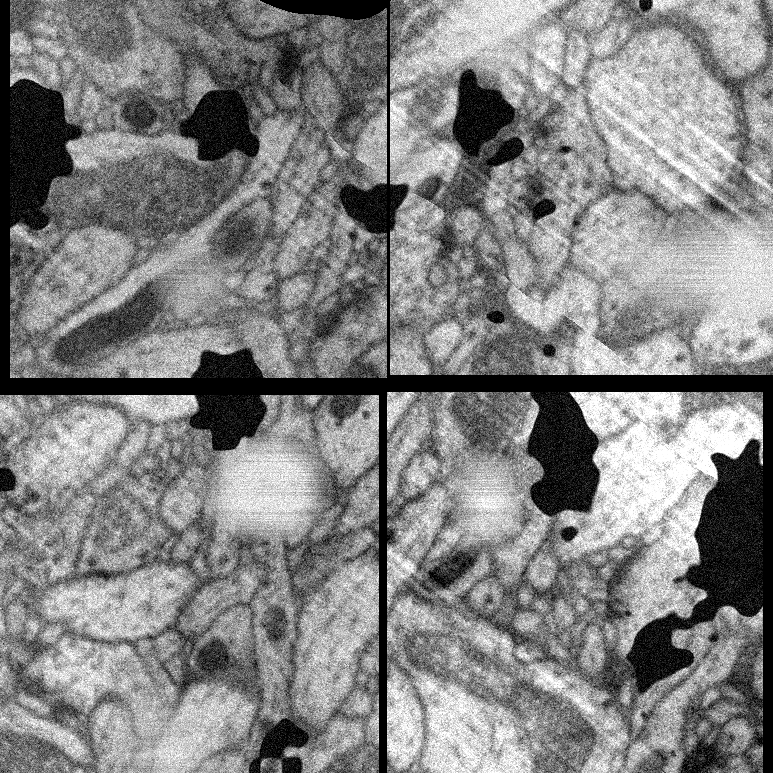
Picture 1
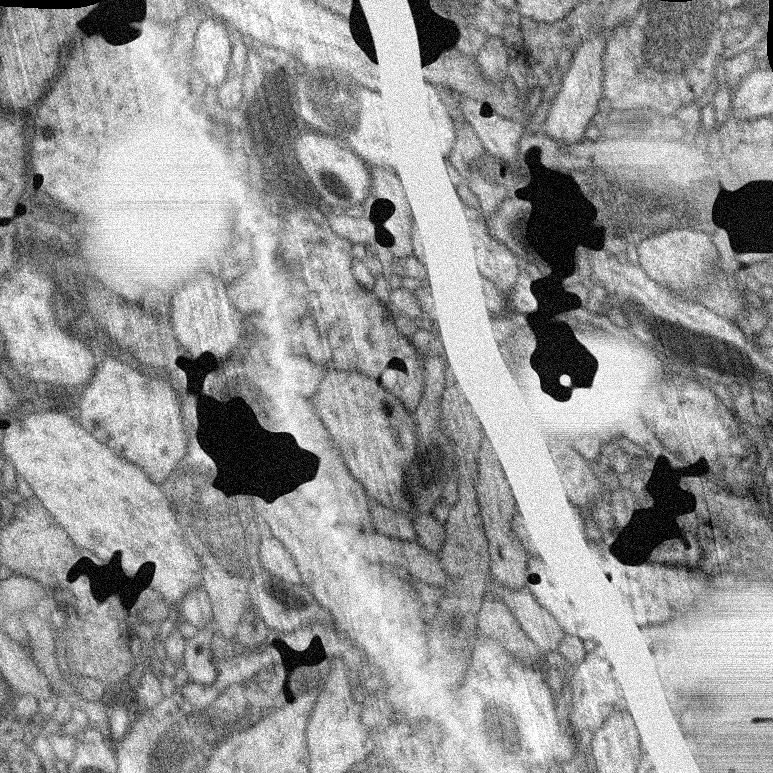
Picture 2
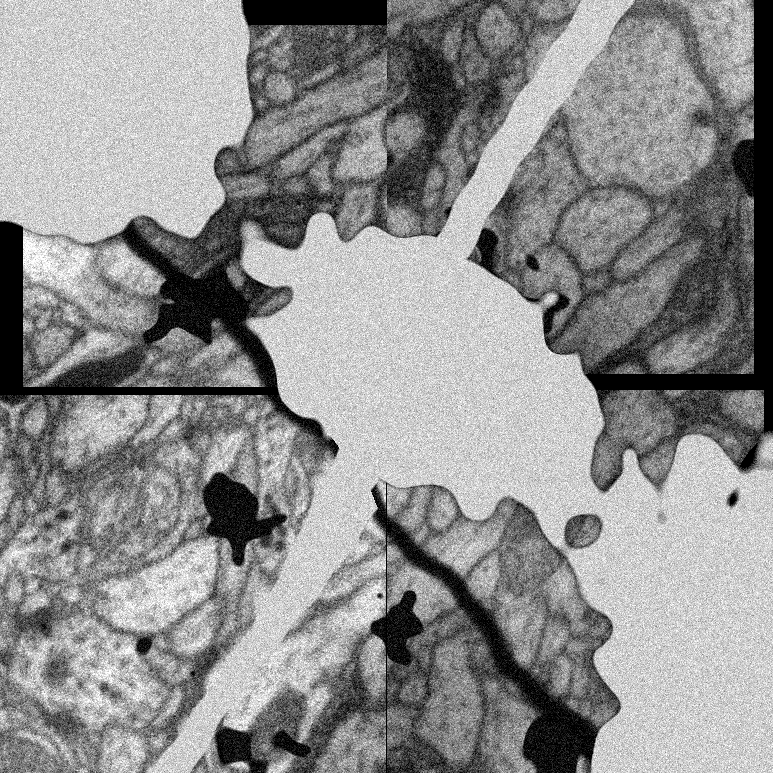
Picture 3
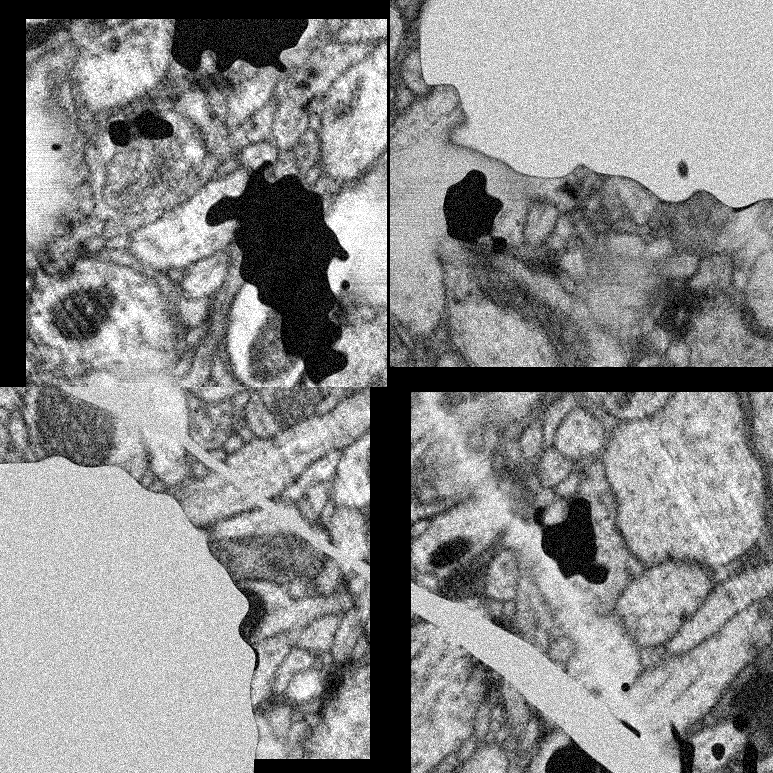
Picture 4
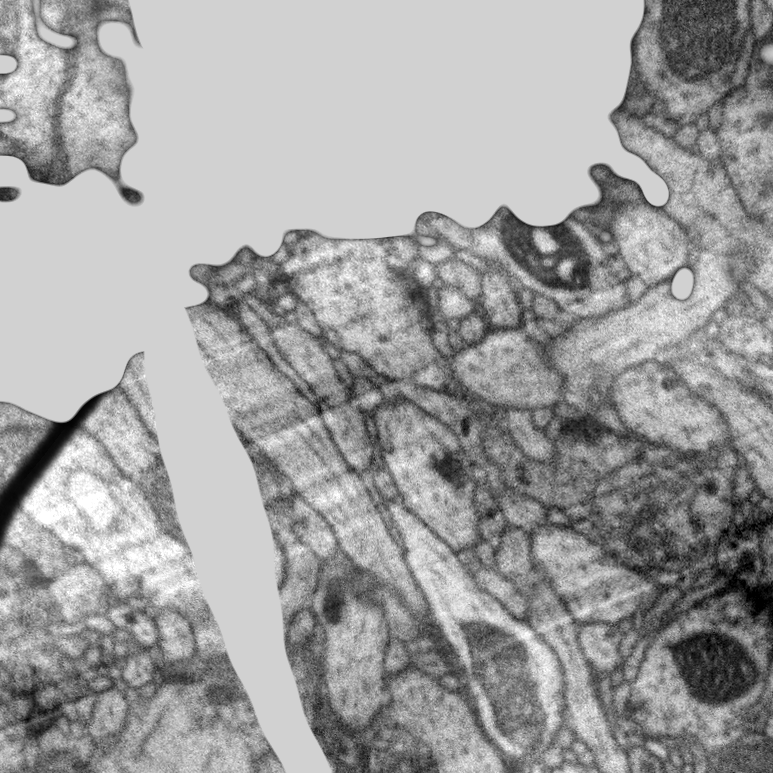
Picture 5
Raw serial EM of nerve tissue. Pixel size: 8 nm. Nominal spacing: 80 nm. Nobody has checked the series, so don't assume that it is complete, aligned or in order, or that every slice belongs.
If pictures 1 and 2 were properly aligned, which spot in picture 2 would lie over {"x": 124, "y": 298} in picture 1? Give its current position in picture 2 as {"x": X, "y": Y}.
{"x": 658, "y": 303}

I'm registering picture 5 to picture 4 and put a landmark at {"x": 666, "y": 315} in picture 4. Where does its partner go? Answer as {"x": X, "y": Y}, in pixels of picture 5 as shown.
{"x": 39, "y": 705}

